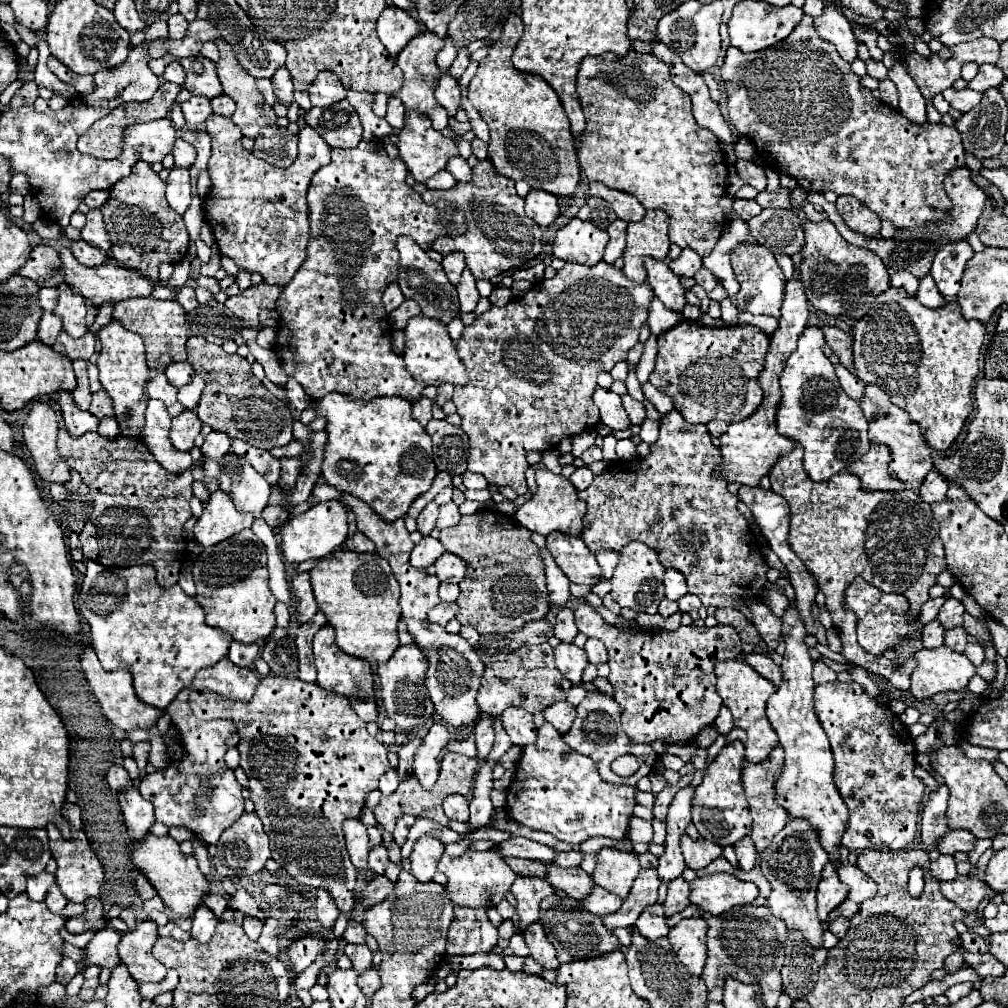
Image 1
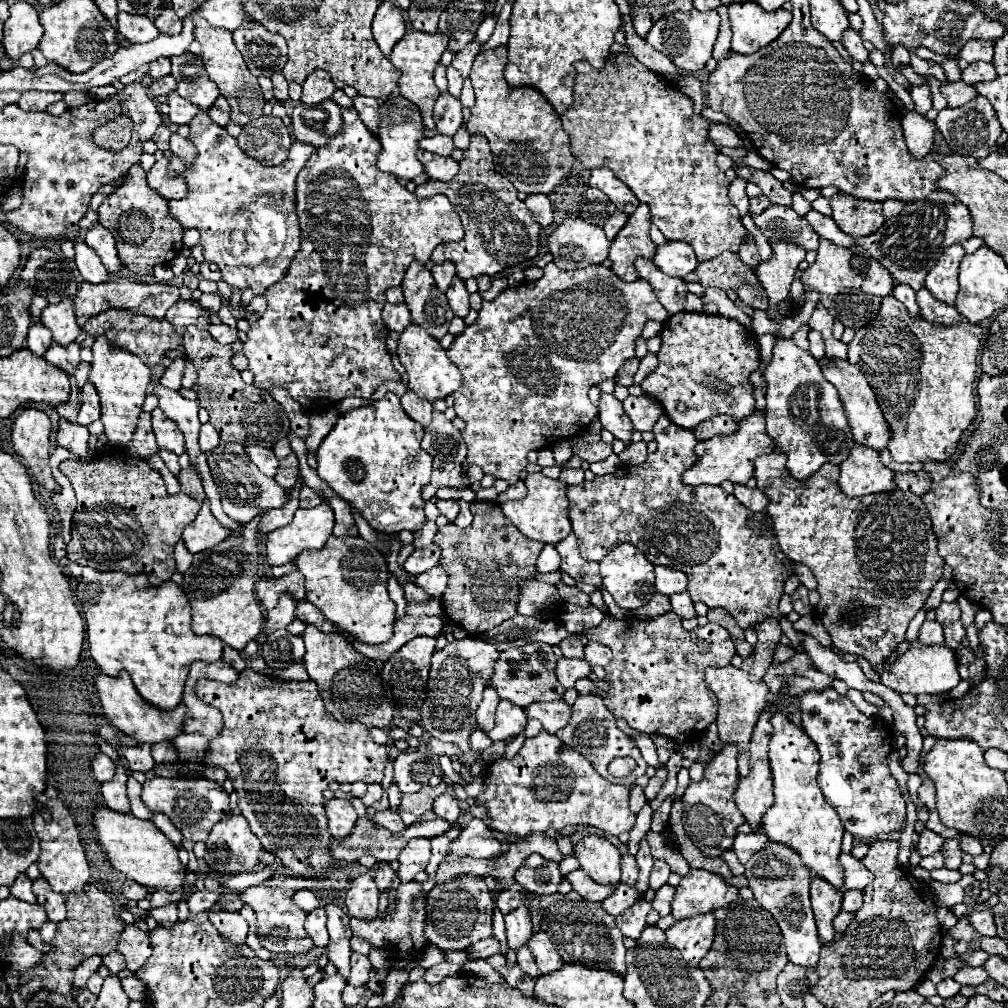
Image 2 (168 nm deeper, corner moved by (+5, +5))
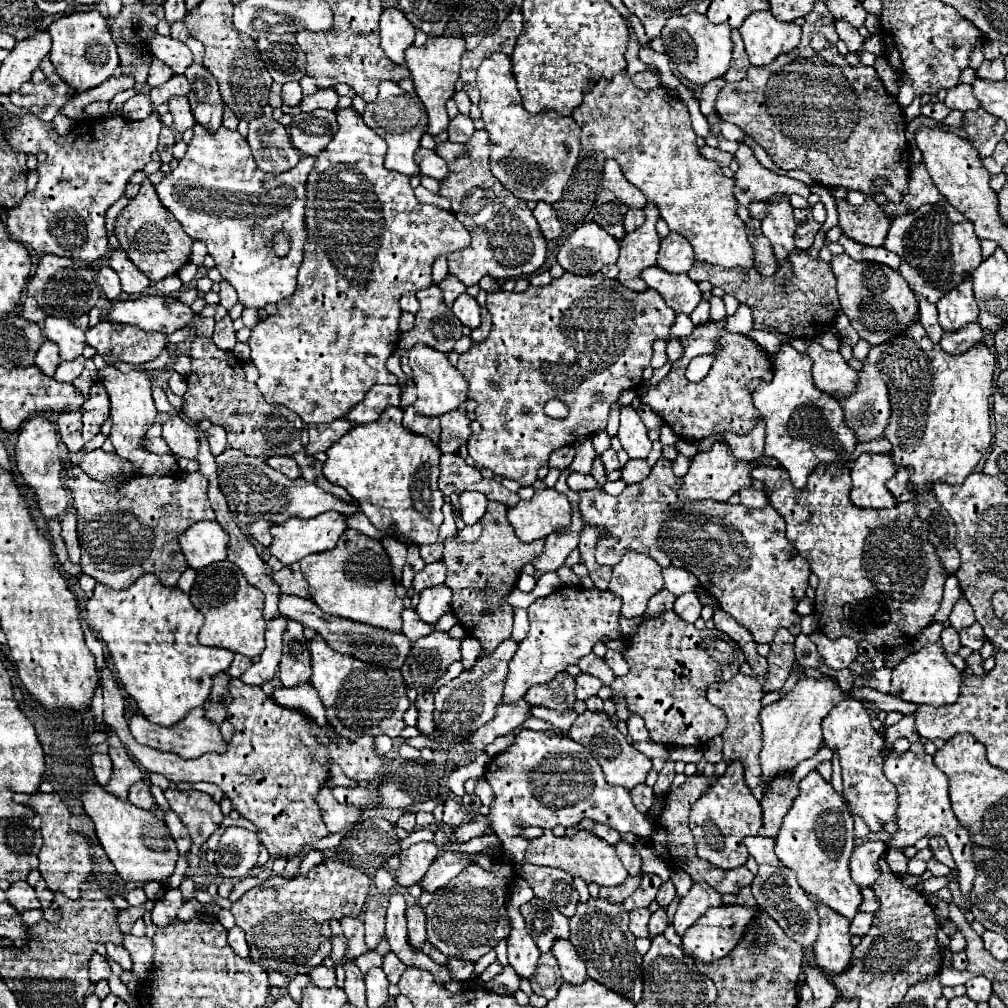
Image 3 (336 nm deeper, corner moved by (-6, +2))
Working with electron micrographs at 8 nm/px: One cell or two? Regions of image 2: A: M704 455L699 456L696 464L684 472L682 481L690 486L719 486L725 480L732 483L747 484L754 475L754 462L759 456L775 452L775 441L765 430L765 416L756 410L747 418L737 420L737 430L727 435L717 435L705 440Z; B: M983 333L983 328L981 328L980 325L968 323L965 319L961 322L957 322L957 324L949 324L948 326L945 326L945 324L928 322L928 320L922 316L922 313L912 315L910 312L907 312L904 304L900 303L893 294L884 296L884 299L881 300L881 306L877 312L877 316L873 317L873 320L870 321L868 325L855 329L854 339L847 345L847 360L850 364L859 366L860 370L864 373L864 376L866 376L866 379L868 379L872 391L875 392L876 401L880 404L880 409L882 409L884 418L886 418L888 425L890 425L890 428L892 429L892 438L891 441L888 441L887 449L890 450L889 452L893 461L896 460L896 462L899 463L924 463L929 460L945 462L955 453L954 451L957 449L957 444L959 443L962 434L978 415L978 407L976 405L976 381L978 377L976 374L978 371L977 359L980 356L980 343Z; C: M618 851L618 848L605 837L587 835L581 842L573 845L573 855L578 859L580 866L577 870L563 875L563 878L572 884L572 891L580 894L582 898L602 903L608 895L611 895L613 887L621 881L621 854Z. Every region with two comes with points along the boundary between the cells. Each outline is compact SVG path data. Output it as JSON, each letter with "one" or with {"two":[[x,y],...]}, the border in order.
{"A":"one","B":"one","C":{"two":[[578,867],[581,867],[598,883],[613,886]]}}

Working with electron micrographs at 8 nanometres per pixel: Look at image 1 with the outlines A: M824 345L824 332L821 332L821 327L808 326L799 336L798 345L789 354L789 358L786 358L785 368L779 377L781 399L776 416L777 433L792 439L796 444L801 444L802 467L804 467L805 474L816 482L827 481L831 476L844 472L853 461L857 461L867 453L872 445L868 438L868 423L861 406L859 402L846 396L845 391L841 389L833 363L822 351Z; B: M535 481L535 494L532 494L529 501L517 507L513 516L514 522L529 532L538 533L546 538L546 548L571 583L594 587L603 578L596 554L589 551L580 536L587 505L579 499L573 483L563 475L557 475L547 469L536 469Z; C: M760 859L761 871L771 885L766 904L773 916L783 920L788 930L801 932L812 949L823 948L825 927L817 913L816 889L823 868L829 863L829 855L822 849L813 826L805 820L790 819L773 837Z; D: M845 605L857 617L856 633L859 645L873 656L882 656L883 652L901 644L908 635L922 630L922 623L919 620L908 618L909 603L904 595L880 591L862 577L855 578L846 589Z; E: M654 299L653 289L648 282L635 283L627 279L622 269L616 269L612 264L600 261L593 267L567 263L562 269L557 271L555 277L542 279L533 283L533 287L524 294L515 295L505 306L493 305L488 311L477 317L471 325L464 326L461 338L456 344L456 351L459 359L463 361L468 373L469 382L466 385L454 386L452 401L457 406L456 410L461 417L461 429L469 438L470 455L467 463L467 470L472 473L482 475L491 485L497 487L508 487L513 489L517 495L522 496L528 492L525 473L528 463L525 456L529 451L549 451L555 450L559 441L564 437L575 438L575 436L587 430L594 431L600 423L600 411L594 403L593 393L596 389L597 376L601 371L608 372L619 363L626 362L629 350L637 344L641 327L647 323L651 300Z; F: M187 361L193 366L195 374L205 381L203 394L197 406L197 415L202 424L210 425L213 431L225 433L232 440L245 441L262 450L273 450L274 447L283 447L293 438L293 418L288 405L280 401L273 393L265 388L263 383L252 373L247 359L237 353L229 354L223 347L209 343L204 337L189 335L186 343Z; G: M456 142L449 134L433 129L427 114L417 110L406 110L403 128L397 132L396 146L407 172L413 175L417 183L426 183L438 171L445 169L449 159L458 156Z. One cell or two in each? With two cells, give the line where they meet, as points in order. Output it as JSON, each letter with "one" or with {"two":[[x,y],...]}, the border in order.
{"A":"one","B":{"two":[[579,536],[554,531],[545,537]]},"C":"one","D":"one","E":"one","F":"one","G":"one"}

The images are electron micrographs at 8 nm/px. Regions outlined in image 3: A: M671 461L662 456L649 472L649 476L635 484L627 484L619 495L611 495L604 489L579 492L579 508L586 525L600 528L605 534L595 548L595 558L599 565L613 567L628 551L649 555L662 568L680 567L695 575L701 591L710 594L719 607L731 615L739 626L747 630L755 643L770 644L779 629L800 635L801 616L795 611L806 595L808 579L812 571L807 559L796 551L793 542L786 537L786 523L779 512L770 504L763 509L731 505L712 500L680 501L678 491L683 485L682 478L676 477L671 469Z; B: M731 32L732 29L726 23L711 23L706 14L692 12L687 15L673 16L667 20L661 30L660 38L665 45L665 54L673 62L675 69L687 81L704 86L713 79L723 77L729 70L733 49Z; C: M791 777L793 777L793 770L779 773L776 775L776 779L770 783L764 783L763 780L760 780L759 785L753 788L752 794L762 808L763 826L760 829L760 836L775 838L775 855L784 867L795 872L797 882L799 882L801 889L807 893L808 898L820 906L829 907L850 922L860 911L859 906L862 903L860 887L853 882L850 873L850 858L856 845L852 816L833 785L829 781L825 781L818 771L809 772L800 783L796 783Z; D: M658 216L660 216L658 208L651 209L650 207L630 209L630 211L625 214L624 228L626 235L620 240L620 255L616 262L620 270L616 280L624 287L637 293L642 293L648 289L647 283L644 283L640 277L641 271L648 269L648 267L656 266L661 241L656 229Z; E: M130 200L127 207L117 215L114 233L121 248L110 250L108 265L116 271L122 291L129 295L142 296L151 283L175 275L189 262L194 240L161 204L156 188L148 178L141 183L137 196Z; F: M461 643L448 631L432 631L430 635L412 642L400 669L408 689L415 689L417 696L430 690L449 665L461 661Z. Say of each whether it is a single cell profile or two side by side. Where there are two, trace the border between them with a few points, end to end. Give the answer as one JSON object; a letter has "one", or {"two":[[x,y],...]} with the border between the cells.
{"A":"one","B":"one","C":{"two":[[800,783],[798,794],[790,809],[784,815],[775,838]]},"D":{"two":[[644,209],[645,218],[642,223],[626,233]]},"E":{"two":[[121,247],[126,256],[143,271],[151,282]]},"F":"one"}

